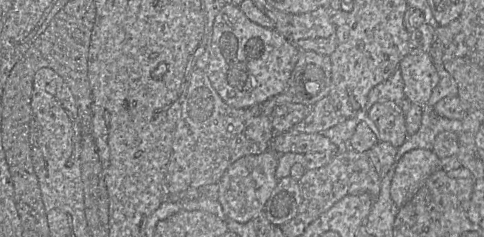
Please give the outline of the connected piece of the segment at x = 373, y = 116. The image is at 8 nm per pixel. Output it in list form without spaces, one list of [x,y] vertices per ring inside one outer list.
[[[380,101],[367,107],[365,121],[376,132],[380,141],[400,147],[408,138],[407,121],[400,103]]]

